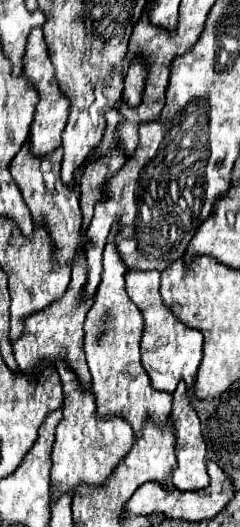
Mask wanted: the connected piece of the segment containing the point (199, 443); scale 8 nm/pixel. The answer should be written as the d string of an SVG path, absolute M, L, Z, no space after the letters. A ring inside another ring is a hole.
M181 381L173 393L173 411L171 411L171 419L175 423L177 429L177 447L175 447L175 455L177 455L177 467L171 473L171 481L177 489L181 491L195 491L195 489L203 489L209 483L209 475L205 469L205 439L201 433L201 425L199 425L199 417L195 413L195 409L191 407L189 401L189 393L187 393L187 385Z

